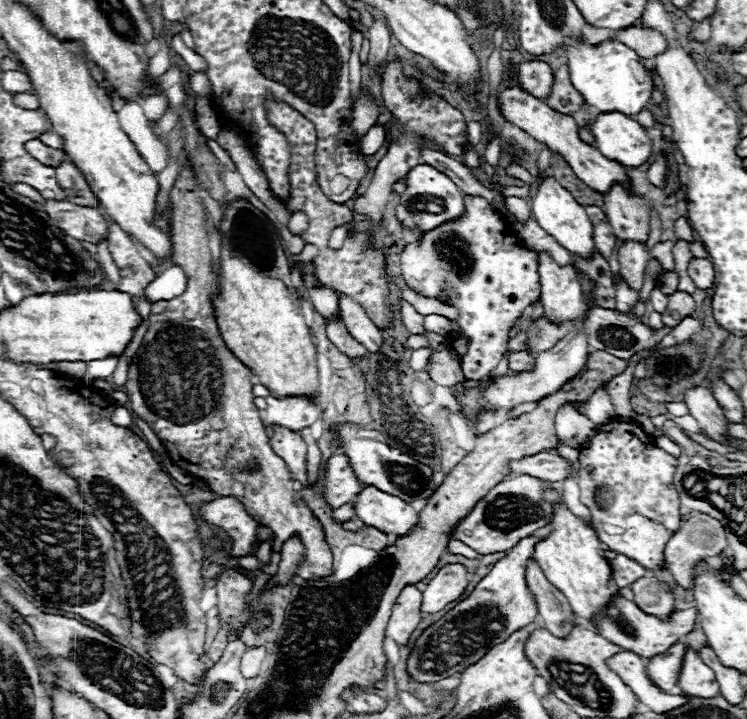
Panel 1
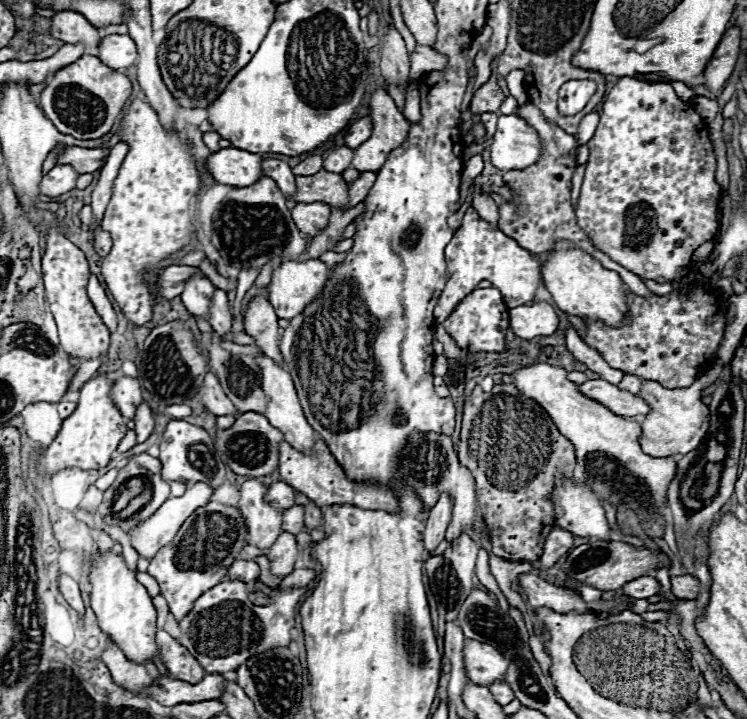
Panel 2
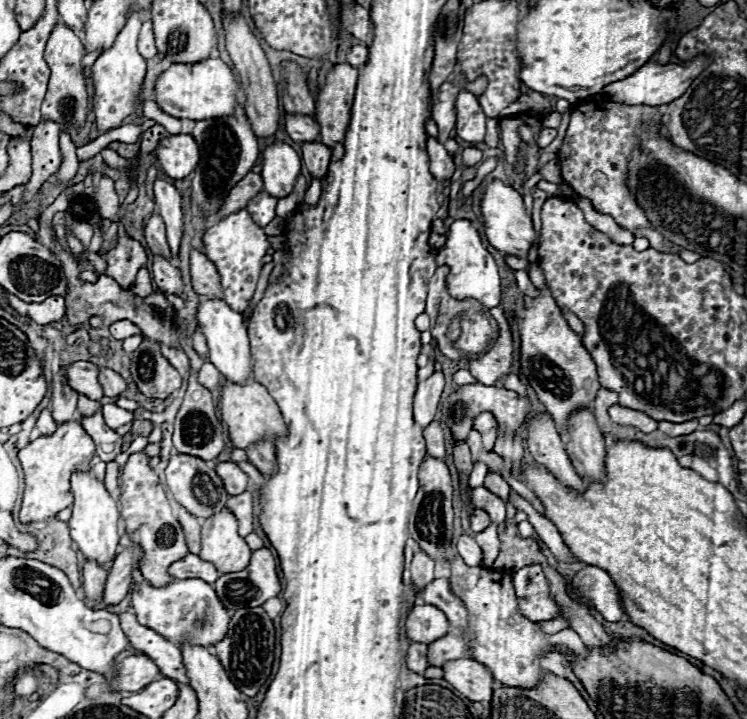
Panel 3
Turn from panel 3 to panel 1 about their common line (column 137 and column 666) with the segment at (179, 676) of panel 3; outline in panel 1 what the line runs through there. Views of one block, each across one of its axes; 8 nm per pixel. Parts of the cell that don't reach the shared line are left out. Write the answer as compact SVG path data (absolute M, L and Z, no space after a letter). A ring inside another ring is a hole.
M616 596L608 602L608 608L592 618L592 624L596 628L596 632L610 640L612 644L630 650L642 658L652 658L656 654L662 654L664 650L668 650L676 640L684 638L692 628L694 628L694 620L696 620L698 612L696 608L690 610L674 610L674 614L670 614L668 620L660 620L652 614L646 614L644 610L640 610L634 602L626 600L624 596Z

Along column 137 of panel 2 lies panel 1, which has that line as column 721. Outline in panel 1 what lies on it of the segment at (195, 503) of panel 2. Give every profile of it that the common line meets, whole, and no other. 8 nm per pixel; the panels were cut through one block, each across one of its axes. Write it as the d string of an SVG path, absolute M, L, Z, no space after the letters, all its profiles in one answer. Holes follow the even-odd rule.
M696 512L696 514L694 514L686 524L682 524L680 530L668 540L668 544L666 544L666 548L664 548L664 562L666 562L668 572L670 572L672 578L674 578L676 586L682 588L682 590L686 590L686 588L690 588L690 584L692 584L692 572L694 572L696 562L706 560L706 558L710 558L710 556L718 556L726 546L728 546L728 542L726 542L724 526L722 526L718 520L714 520L714 518L706 516L706 514Z

